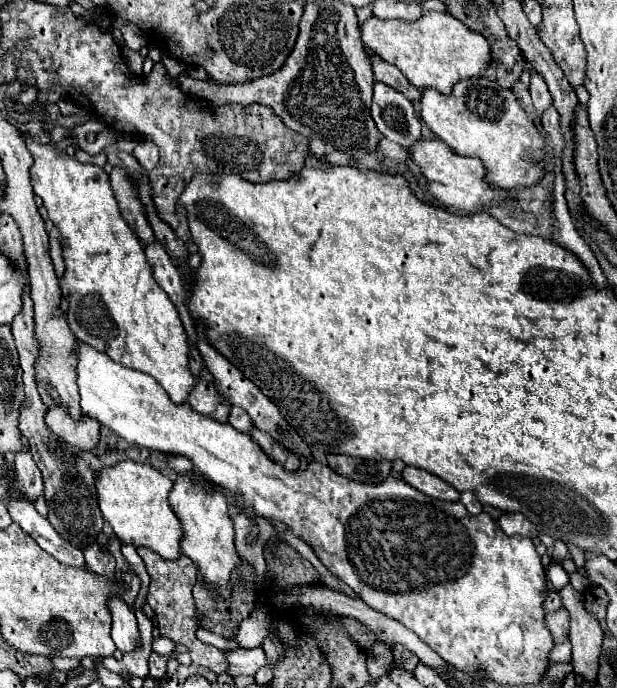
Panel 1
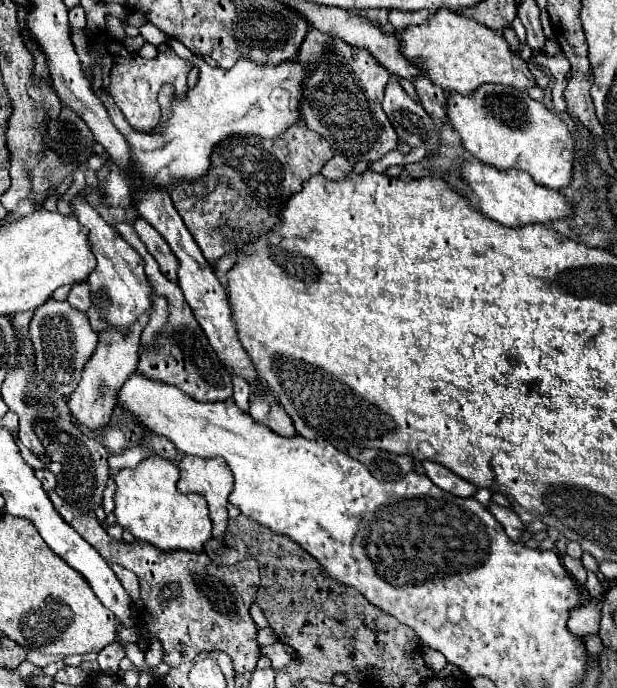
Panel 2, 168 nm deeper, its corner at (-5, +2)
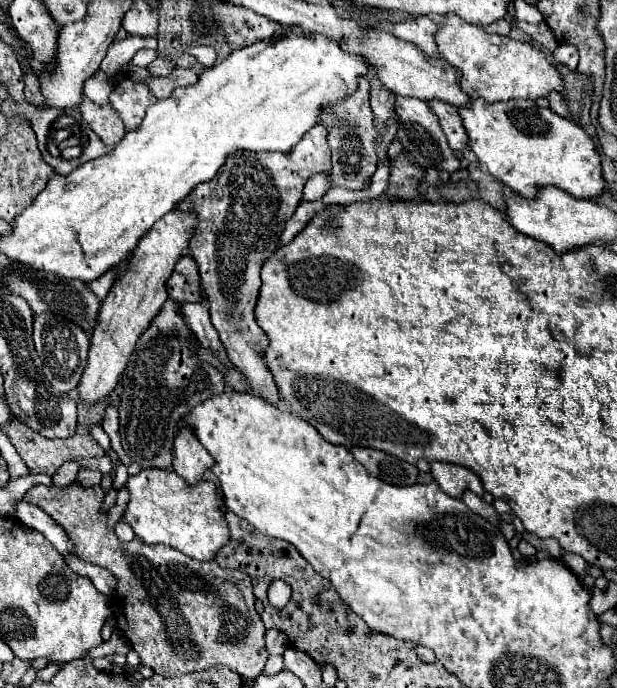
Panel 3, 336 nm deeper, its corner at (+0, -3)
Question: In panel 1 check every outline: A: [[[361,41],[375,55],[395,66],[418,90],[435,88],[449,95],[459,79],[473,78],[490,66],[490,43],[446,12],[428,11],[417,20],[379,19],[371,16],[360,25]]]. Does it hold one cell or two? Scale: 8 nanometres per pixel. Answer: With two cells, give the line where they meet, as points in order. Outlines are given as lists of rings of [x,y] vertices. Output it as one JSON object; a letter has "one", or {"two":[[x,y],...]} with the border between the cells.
{"A":"one"}

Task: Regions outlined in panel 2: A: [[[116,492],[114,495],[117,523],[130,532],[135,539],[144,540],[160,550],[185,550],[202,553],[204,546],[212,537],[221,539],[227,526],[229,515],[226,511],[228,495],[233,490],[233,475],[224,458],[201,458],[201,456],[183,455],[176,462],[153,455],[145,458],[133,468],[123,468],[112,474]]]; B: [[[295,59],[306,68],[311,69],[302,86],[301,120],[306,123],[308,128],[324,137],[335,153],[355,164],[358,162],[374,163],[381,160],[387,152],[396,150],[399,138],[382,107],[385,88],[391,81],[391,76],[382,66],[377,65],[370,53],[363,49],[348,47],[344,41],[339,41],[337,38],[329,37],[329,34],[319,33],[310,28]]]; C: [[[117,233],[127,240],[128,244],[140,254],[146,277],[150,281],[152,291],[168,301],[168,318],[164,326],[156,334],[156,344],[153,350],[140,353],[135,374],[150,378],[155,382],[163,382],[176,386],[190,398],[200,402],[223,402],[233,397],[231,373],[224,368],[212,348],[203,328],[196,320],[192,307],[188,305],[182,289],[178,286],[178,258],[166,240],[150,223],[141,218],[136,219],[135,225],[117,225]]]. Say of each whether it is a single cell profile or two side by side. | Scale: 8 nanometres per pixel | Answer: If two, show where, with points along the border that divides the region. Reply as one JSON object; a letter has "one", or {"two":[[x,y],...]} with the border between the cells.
{"A":{"two":[[176,462],[179,473],[176,486],[183,493],[199,493],[206,500],[213,536]]},"B":"one","C":{"two":[[133,225],[134,231],[156,262],[160,271],[171,281],[177,283]]}}

